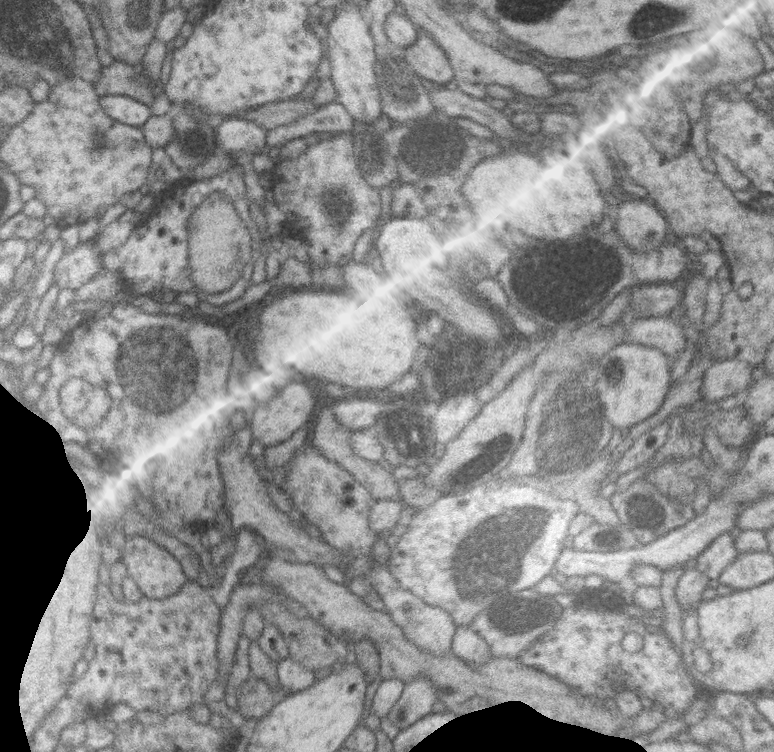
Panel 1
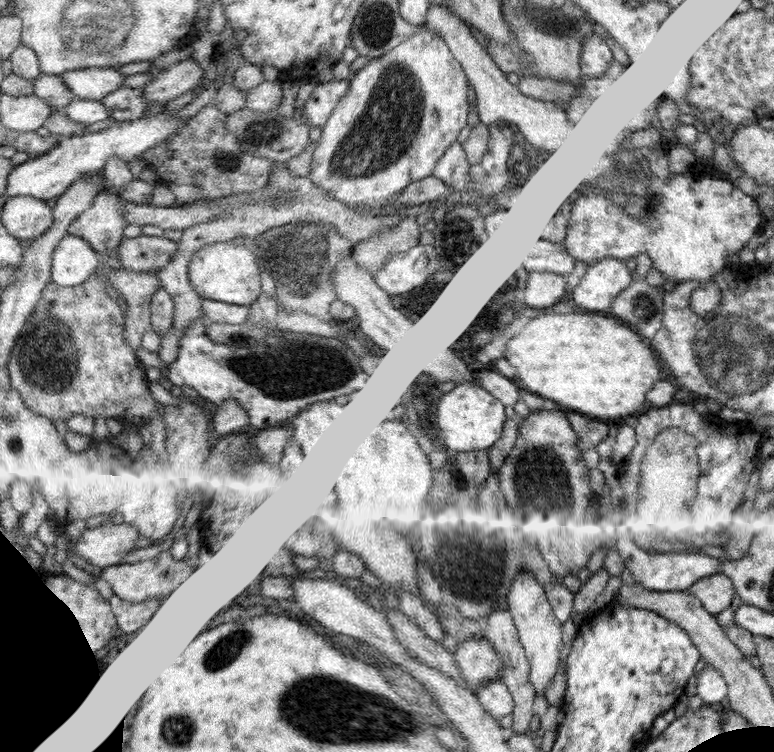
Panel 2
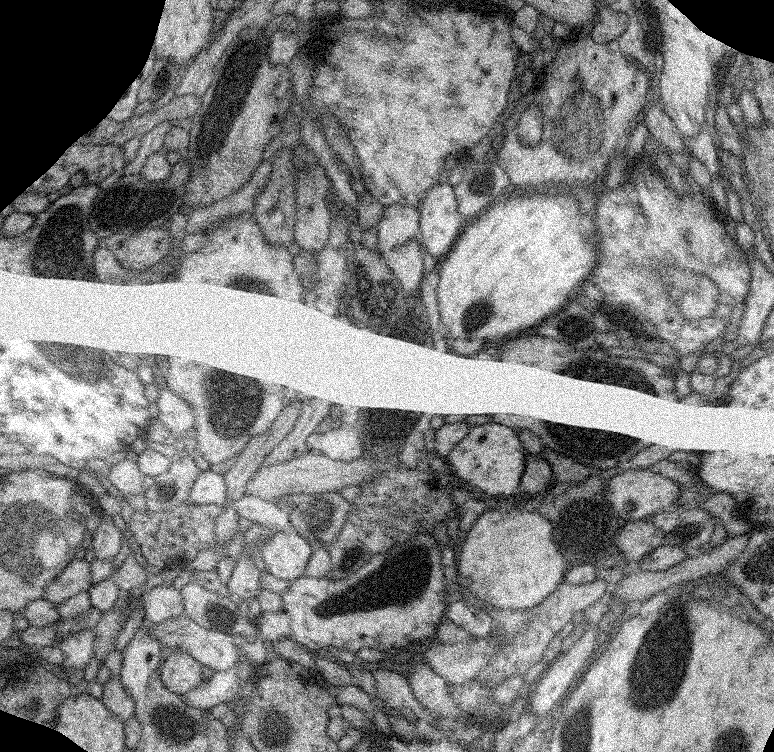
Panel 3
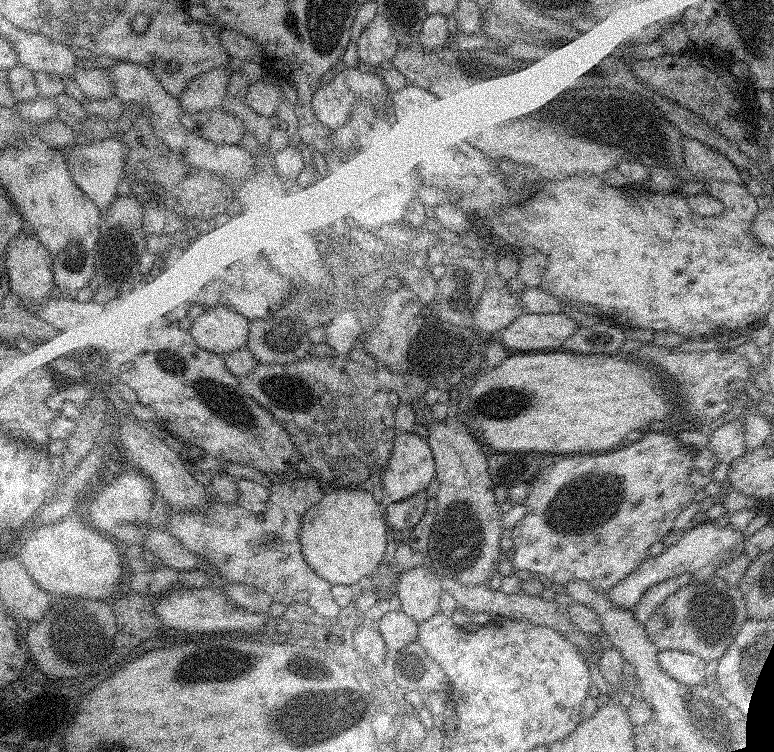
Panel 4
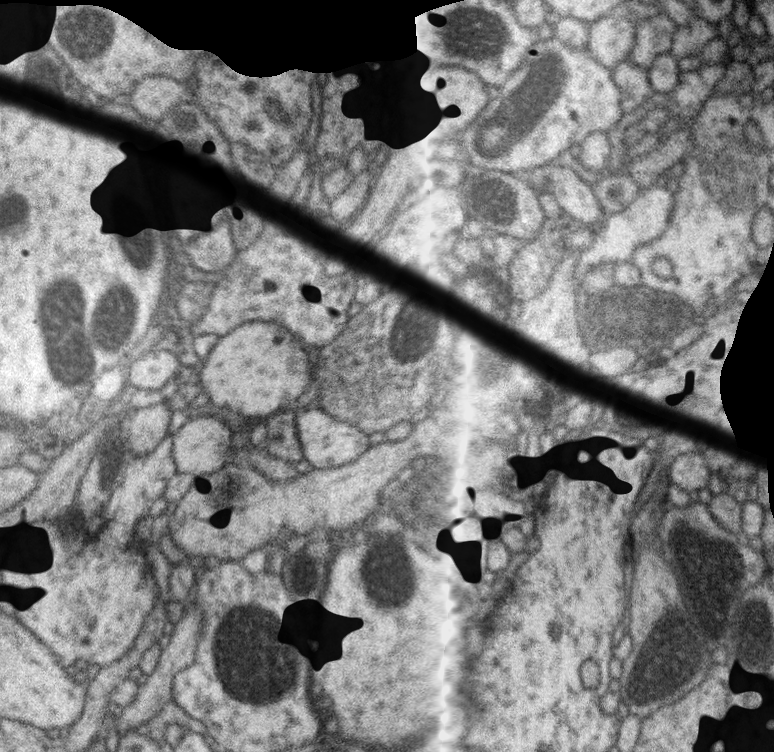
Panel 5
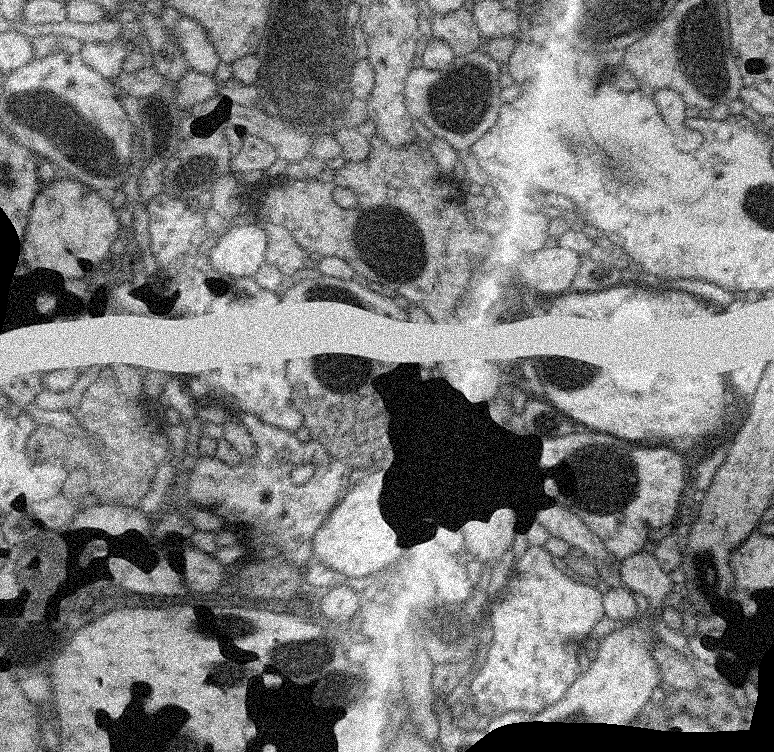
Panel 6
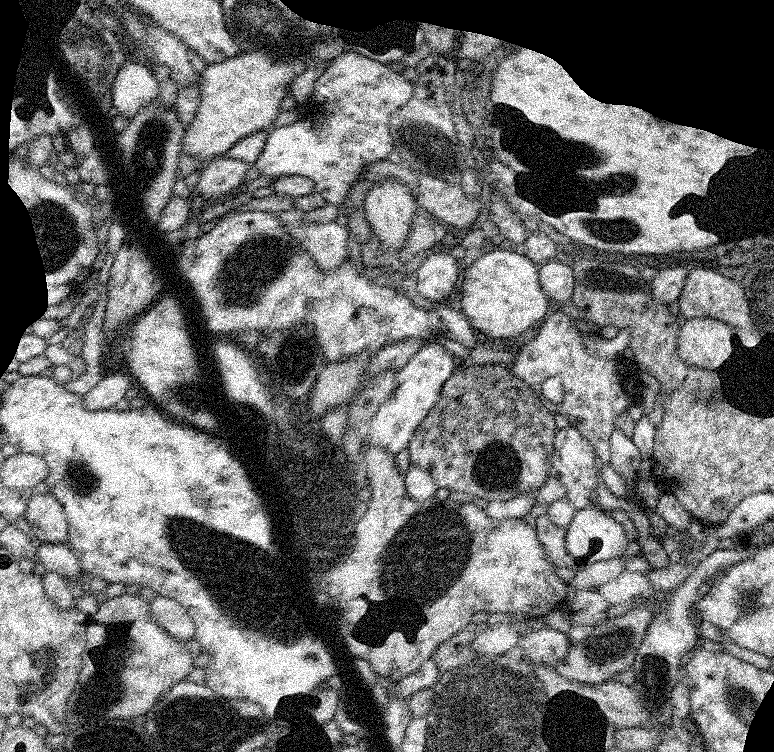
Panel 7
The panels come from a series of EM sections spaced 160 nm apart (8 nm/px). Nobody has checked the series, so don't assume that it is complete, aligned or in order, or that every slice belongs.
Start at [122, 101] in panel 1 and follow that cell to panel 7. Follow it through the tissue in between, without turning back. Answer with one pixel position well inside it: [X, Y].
[135, 85]

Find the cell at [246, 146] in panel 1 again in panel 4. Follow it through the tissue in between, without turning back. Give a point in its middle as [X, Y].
[704, 543]

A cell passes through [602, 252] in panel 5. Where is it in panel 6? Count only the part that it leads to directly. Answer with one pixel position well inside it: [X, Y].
[197, 49]

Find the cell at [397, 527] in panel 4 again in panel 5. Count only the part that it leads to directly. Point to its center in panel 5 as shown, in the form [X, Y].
[280, 440]

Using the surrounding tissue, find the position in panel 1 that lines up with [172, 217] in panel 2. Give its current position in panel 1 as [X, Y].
[677, 434]

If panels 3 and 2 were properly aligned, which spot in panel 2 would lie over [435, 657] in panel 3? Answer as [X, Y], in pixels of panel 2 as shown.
[232, 440]

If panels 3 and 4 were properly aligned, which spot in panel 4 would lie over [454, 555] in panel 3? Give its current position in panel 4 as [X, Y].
[314, 478]

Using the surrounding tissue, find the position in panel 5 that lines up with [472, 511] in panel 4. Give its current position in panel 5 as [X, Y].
[261, 516]

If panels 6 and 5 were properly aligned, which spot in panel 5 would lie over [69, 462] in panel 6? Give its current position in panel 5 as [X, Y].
[262, 157]

